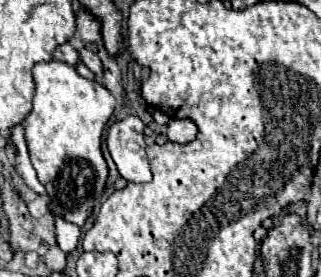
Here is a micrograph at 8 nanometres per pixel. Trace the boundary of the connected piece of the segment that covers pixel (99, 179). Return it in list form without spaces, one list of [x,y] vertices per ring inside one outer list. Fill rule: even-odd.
[[[36,63],[32,73],[36,95],[32,113],[24,123],[30,159],[50,195],[54,213],[82,227],[92,215],[94,201],[104,193],[108,179],[108,165],[100,145],[116,101],[104,85],[80,77],[68,63]]]

